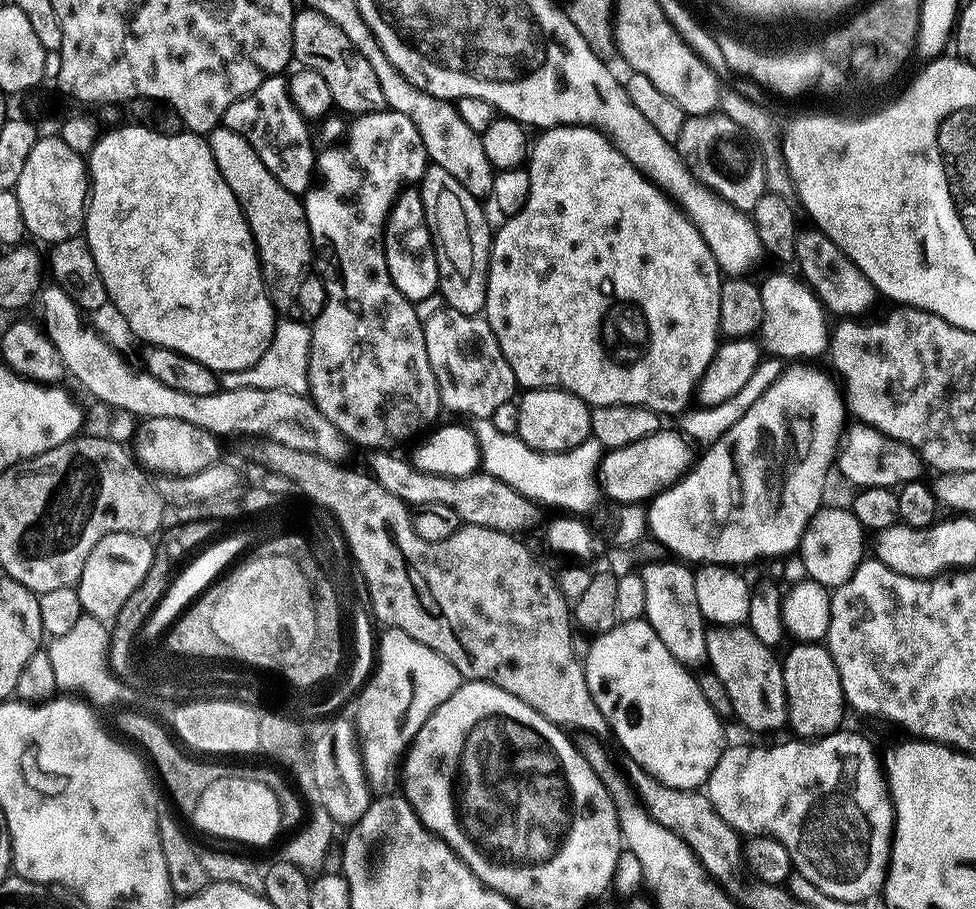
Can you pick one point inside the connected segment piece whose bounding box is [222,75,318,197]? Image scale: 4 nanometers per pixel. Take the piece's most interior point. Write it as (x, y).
(267, 118)

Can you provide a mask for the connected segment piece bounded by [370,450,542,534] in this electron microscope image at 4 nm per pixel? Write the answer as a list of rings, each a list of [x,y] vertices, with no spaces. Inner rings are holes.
[[[376,450],[371,453],[370,475],[394,498],[403,500],[409,506],[438,502],[438,506],[450,506],[458,514],[461,525],[473,524],[490,530],[502,530],[513,534],[524,534],[540,524],[541,505],[535,500],[518,494],[506,482],[494,478],[490,473],[477,470],[469,476],[443,476],[440,473],[426,473],[391,451]]]

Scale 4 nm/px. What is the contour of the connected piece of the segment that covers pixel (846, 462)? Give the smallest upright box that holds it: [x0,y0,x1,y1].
[838,423,922,489]

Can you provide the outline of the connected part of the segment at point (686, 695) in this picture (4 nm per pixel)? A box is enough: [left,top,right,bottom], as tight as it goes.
[582,620,726,790]

